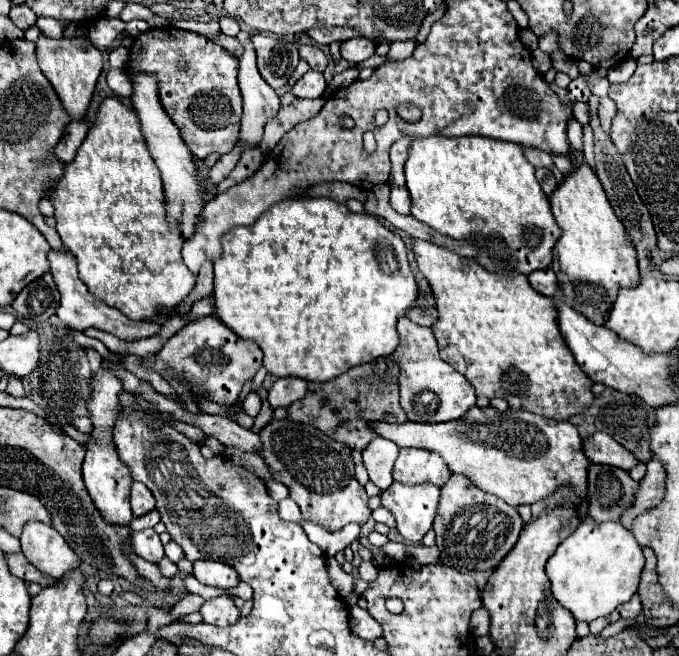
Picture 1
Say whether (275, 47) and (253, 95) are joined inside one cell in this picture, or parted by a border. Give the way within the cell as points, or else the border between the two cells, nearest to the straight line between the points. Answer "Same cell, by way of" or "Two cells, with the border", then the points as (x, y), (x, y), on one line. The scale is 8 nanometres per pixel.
Two cells, with the border (251, 38), (252, 44), (256, 49), (258, 70), (260, 71), (262, 78), (264, 78), (264, 80), (272, 88), (276, 89)

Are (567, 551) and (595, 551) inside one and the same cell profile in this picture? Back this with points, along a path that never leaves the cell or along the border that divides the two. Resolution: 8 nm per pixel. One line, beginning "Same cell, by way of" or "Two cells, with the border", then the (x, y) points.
Same cell, by way of (581, 551)

